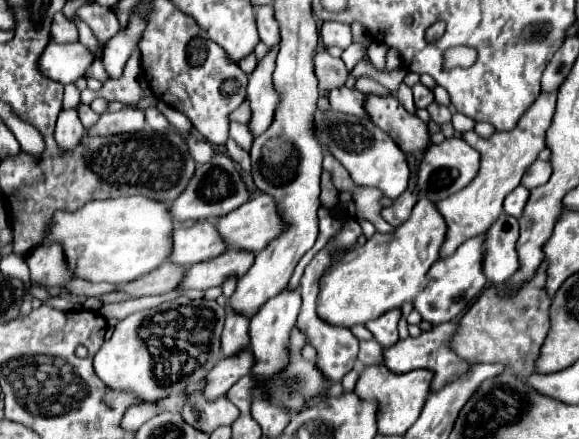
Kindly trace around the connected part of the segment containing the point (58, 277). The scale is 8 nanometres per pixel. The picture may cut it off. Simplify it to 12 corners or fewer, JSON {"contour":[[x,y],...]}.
{"contour":[[61,245],[25,255],[31,281],[61,287],[73,275],[65,267]]}

